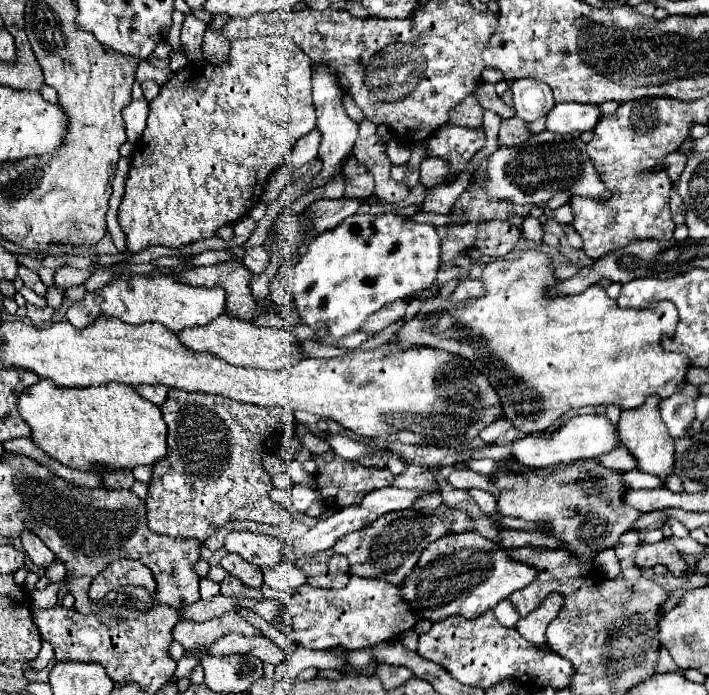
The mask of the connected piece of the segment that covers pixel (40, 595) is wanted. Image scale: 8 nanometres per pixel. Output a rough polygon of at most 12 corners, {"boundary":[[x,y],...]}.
{"boundary":[[67,578],[50,584],[46,590],[32,590],[32,610],[54,608],[58,589]]}

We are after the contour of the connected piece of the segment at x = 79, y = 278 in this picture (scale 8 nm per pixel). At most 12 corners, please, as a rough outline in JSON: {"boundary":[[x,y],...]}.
{"boundary":[[62,267],[54,284],[62,290],[82,285],[90,276],[88,270]]}

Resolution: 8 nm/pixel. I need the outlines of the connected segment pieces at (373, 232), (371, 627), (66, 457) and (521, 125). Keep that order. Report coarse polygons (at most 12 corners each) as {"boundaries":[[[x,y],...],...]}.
{"boundaries":[[[400,214],[318,234],[290,296],[318,340],[426,292],[440,238]],[[350,576],[288,598],[292,640],[358,650],[418,616],[398,586]],[[132,386],[26,388],[30,440],[64,466],[166,456],[166,422]],[[522,118],[502,120],[500,146],[520,146],[532,138]]]}

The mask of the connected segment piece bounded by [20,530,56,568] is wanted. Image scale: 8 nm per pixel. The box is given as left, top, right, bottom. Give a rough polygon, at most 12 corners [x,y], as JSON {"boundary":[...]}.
{"boundary":[[22,532],[22,546],[30,560],[48,568],[54,552],[32,532]]}

